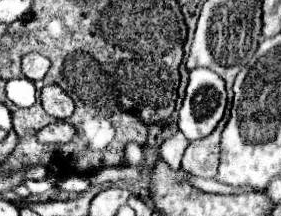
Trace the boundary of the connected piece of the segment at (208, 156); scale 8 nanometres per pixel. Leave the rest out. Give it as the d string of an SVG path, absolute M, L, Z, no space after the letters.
M222 125L216 129L216 133L208 135L206 139L198 139L194 143L190 143L186 147L186 153L182 157L182 169L196 175L196 177L204 177L204 179L210 179L210 177L216 177L218 173L218 163L220 163L220 129Z

